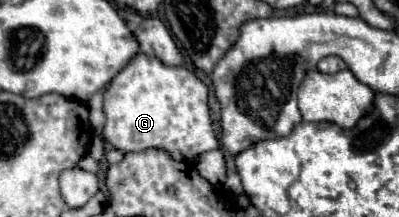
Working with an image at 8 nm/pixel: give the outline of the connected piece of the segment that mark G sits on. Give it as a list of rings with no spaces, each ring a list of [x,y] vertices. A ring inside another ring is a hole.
[[[136,54],[134,60],[122,70],[104,92],[104,132],[102,138],[120,152],[144,152],[148,148],[164,148],[174,160],[196,160],[202,152],[218,148],[216,134],[212,130],[212,118],[208,108],[206,84],[186,68],[170,68],[160,60]]]

